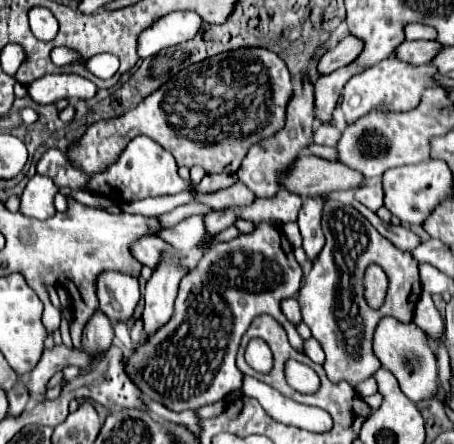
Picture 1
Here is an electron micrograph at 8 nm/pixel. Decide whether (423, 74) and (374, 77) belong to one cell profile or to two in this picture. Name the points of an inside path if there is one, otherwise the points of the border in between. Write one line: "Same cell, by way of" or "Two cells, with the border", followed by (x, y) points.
Same cell, by way of (397, 85)

